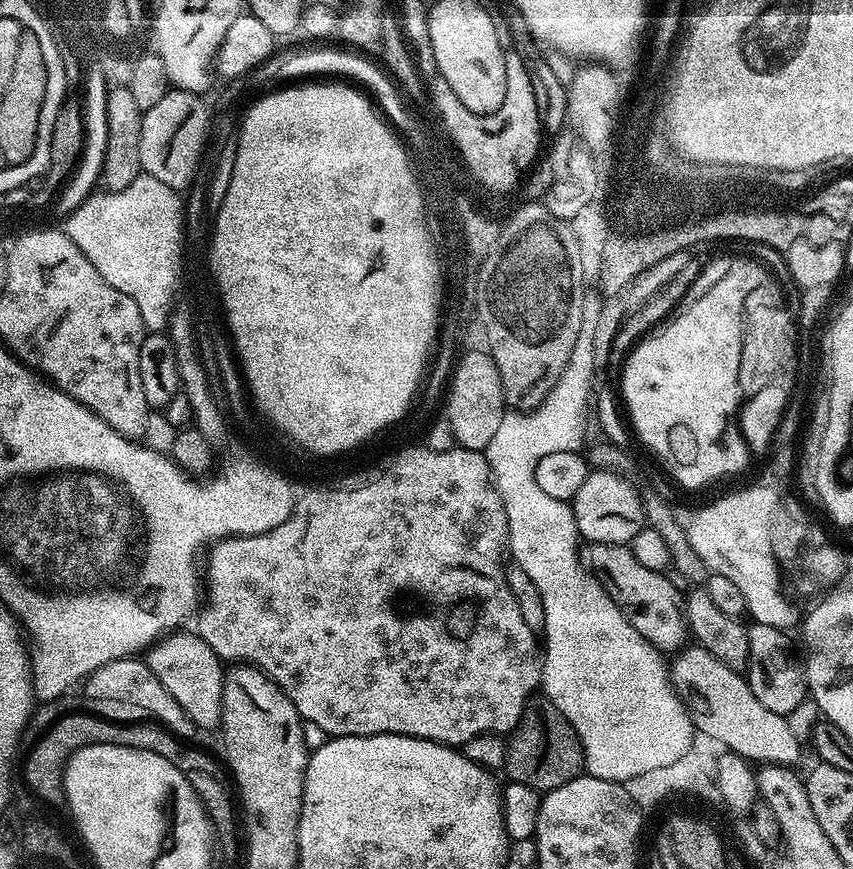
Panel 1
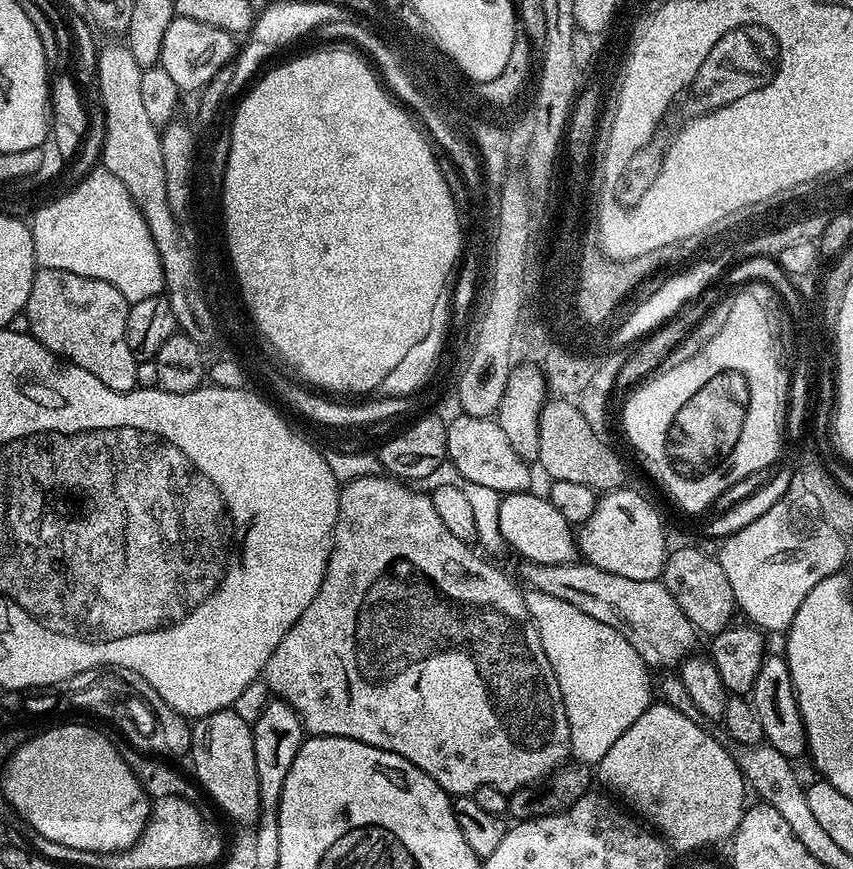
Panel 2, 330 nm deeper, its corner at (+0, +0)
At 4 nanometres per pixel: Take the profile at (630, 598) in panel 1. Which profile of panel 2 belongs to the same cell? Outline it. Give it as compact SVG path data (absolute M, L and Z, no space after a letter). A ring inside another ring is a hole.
M529 490L526 492L510 492L500 497L500 509L498 510L498 526L500 527L500 533L504 539L504 544L507 547L512 547L514 551L517 552L520 556L525 556L523 559L525 561L534 563L534 564L571 564L577 559L578 556L578 540L574 535L573 525L570 525L566 522L566 518L562 518L562 514L558 514L558 510L554 510L551 499L547 495L544 496L535 496L535 491Z

